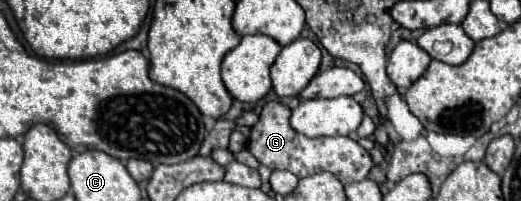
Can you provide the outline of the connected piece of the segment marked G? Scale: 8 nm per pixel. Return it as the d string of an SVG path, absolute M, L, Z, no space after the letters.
M264 103L258 123L252 127L252 133L248 137L248 151L260 161L260 165L266 165L270 169L286 169L294 173L296 177L308 177L314 173L328 171L338 177L342 185L350 185L356 181L366 179L368 171L372 169L372 159L368 151L364 151L354 139L350 137L316 137L310 139L306 135L296 133L290 127L290 107L280 103Z

